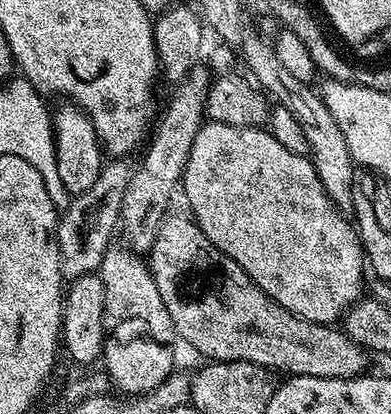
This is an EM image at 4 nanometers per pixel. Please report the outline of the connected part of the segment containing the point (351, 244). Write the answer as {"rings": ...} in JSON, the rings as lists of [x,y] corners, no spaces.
{"rings":[[[208,121],[200,126],[197,136],[193,140],[193,148],[189,152],[189,160],[185,164],[181,194],[187,197],[188,208],[186,207],[186,209],[189,211],[190,217],[195,219],[196,224],[201,228],[201,232],[205,232],[207,239],[218,250],[225,252],[225,256],[237,260],[237,264],[241,264],[243,271],[270,298],[277,300],[277,304],[281,304],[286,310],[296,314],[297,317],[304,318],[310,322],[338,323],[350,307],[360,300],[361,295],[364,293],[363,270],[365,274],[365,255],[354,221],[348,215],[341,213],[333,204],[333,200],[329,200],[329,196],[321,188],[321,180],[313,168],[310,157],[307,154],[289,152],[289,148],[285,148],[271,135],[270,129],[253,126],[230,126],[229,124],[213,121]]]}

